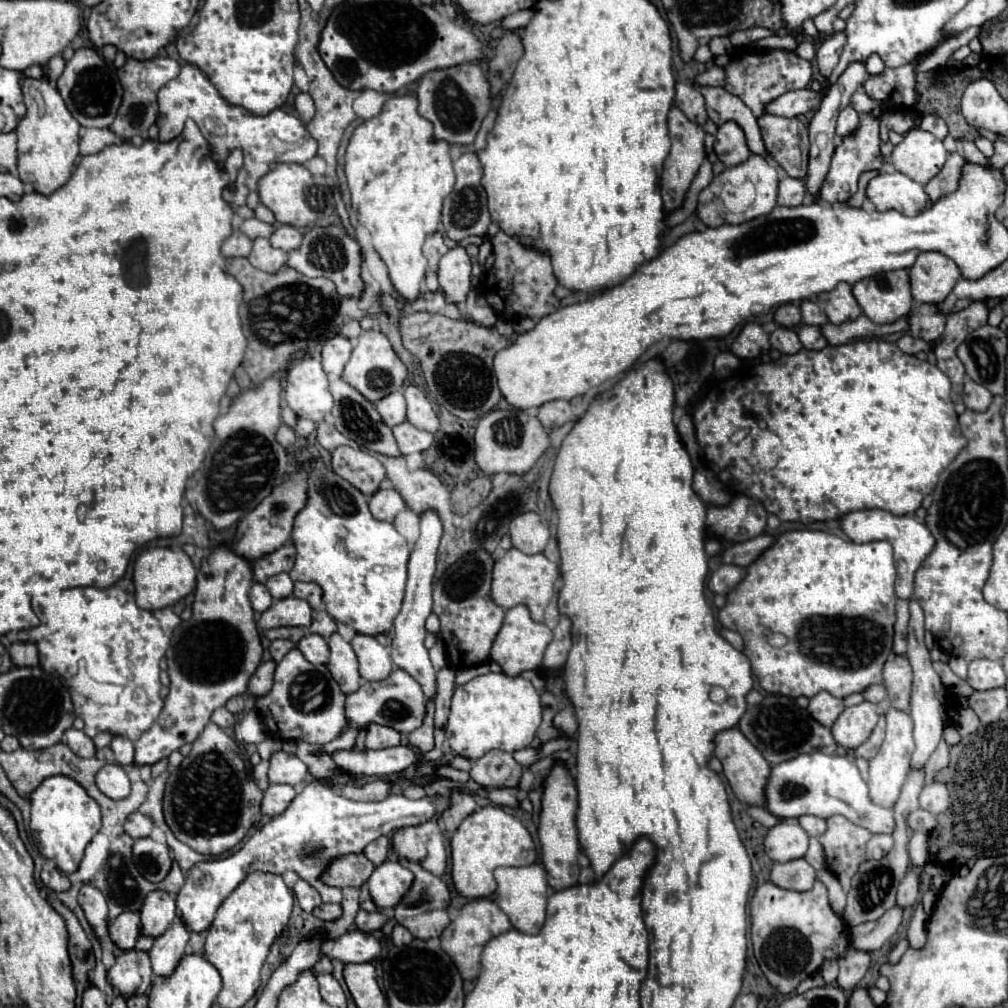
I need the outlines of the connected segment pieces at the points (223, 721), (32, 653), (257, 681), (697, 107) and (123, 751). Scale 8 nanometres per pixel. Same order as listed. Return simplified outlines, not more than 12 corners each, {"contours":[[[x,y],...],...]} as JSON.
{"contours":[[[226,708],[212,714],[212,722],[220,728],[236,724],[236,716]],[[14,642],[14,666],[38,666],[38,650],[32,642]],[[274,660],[262,662],[250,678],[250,692],[262,696],[272,688]],[[692,84],[676,86],[674,106],[692,122],[708,120],[704,98]],[[114,736],[112,748],[118,764],[134,762],[134,742]]]}

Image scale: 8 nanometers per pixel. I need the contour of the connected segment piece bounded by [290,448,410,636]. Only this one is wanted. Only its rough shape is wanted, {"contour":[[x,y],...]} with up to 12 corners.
{"contour":[[324,468],[294,520],[290,578],[334,620],[388,634],[408,550],[368,498]]}

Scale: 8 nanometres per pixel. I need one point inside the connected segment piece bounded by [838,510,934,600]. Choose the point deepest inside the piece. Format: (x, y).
(912, 542)

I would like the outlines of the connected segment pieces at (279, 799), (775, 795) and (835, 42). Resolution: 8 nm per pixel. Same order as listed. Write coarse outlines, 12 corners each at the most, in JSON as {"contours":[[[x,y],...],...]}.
{"contours":[[[270,784],[262,798],[262,814],[278,816],[294,800],[288,784]],[[856,748],[772,766],[764,808],[778,818],[840,814],[890,834]],[[834,32],[816,50],[820,74],[828,78],[840,60],[844,32]]]}

